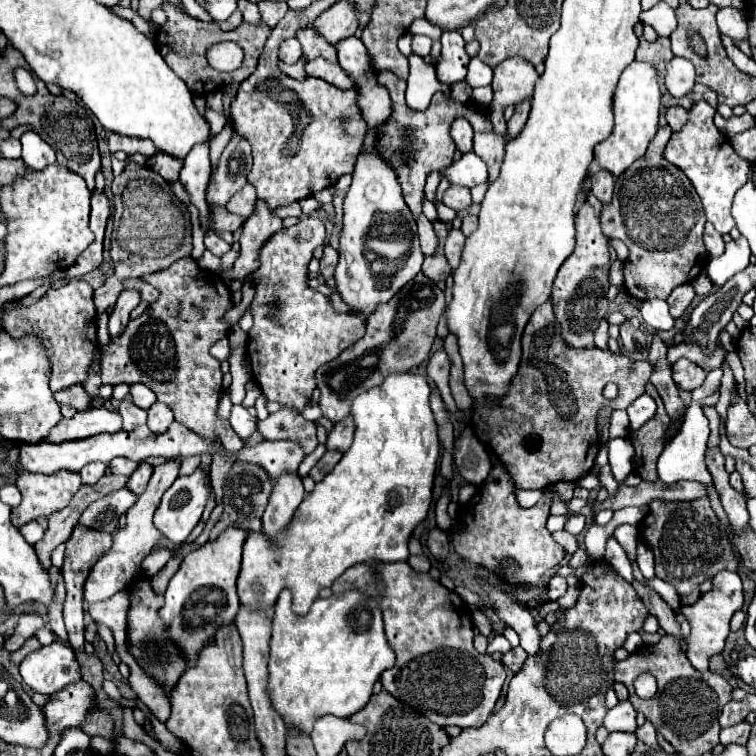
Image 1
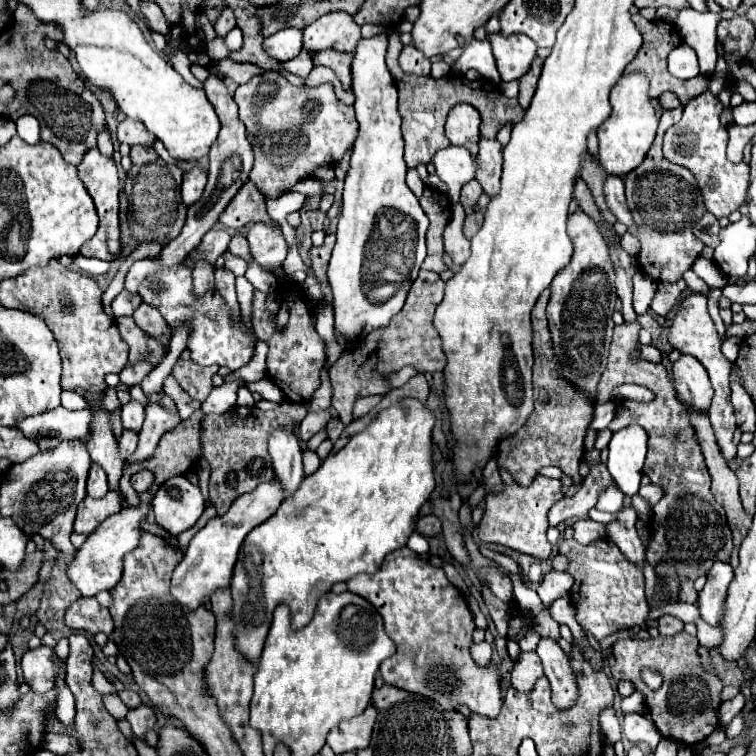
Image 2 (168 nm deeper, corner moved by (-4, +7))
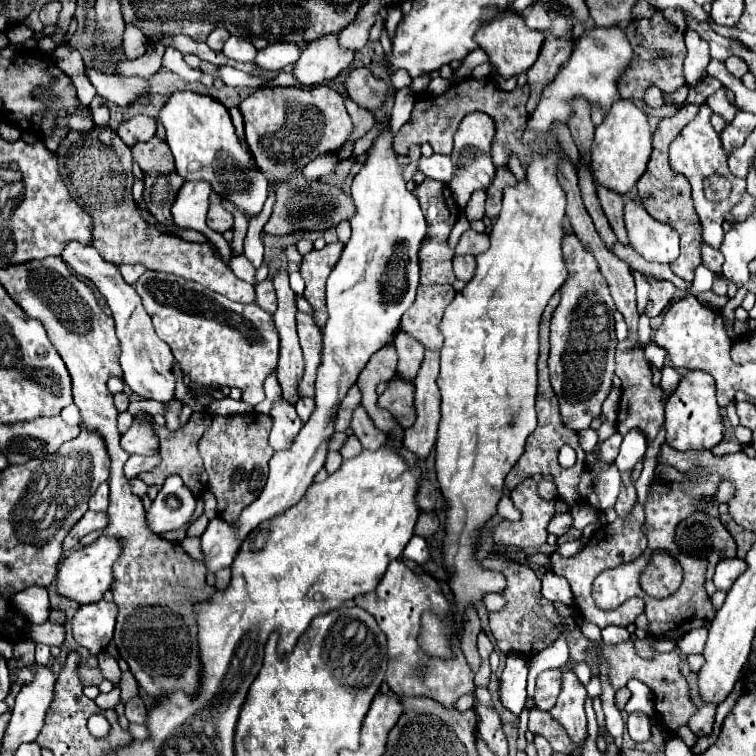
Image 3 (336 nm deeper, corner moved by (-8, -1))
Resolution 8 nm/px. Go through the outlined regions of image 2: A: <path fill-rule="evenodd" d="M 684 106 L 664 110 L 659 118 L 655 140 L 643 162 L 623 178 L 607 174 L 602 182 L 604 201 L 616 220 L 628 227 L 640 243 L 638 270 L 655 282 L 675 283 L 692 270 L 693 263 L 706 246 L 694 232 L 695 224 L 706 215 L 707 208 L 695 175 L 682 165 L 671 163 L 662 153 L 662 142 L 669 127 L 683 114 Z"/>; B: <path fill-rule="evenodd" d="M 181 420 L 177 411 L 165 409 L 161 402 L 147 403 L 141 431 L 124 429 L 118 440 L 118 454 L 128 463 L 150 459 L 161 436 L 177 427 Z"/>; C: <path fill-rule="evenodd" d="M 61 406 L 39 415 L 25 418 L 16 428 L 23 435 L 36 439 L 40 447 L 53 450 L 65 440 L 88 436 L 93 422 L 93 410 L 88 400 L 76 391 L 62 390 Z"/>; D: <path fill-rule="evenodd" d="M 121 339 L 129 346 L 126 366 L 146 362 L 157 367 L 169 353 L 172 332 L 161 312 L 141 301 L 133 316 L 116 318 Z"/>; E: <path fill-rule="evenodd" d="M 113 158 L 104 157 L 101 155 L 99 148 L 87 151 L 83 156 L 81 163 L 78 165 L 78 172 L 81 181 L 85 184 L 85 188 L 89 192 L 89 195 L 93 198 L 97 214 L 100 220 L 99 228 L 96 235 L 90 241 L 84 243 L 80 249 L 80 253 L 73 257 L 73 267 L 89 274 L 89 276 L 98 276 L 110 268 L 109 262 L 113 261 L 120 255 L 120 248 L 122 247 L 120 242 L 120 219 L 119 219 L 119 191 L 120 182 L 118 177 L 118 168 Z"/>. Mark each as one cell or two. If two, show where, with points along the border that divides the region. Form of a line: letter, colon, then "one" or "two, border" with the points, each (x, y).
A: two, border (622, 178), (625, 201), (632, 219), (628, 228)
B: two, border (138, 432), (137, 446), (126, 460)
C: two, border (61, 406), (70, 410), (81, 410), (89, 407)
D: two, border (133, 316), (132, 319), (139, 326), (164, 345), (168, 345)
E: two, border (79, 254), (94, 257), (108, 262)

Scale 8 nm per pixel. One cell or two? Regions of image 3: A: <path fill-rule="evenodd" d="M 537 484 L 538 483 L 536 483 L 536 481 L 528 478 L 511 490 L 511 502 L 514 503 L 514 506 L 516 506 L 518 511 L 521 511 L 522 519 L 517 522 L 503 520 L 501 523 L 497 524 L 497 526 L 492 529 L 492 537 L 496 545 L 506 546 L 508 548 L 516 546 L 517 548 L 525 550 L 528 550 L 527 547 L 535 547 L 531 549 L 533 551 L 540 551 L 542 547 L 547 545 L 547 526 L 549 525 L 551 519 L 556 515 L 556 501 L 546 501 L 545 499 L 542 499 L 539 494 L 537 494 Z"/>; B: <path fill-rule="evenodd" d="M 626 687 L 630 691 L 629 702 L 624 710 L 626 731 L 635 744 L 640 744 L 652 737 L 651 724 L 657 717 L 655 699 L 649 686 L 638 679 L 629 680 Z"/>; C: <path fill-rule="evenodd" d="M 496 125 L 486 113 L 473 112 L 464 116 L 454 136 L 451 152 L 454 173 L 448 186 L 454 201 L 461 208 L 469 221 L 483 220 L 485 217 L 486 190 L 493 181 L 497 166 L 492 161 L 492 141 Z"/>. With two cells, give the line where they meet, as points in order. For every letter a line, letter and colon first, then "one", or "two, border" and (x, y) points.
A: one
B: two, border (626, 715), (633, 710), (640, 710), (652, 719)
C: two, border (485, 191), (481, 189), (476, 190), (469, 197), (463, 209)

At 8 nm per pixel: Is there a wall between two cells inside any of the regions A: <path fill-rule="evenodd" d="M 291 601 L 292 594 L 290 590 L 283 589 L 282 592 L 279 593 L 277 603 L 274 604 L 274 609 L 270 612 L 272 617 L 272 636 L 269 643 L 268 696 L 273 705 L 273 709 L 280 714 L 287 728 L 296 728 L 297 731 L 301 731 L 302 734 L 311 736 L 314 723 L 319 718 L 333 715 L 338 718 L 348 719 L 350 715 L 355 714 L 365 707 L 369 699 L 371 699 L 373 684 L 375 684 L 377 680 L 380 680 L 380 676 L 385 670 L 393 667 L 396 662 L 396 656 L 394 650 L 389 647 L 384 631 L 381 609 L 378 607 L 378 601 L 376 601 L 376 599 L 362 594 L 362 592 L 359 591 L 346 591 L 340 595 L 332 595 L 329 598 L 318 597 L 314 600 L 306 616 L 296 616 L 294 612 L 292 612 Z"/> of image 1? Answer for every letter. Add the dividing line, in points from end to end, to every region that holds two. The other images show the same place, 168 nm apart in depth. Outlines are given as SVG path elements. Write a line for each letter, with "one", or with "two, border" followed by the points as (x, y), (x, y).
A: one

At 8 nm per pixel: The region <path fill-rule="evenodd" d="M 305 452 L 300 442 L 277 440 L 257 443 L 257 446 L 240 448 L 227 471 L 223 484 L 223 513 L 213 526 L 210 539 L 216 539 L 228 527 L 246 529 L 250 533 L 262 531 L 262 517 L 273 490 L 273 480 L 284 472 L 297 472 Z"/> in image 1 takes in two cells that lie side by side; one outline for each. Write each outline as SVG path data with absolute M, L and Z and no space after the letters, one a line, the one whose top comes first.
M267 440L257 443L257 446L240 448L234 459L262 466L262 469L269 473L270 479L275 480L281 473L297 472L304 456L305 452L300 442Z
M233 459L233 464L227 471L223 484L223 513L217 524L213 526L210 539L218 538L221 532L228 527L238 527L238 529L246 529L250 533L260 533L262 531L263 513L272 490L273 480L270 479L269 473L262 469L262 466Z

